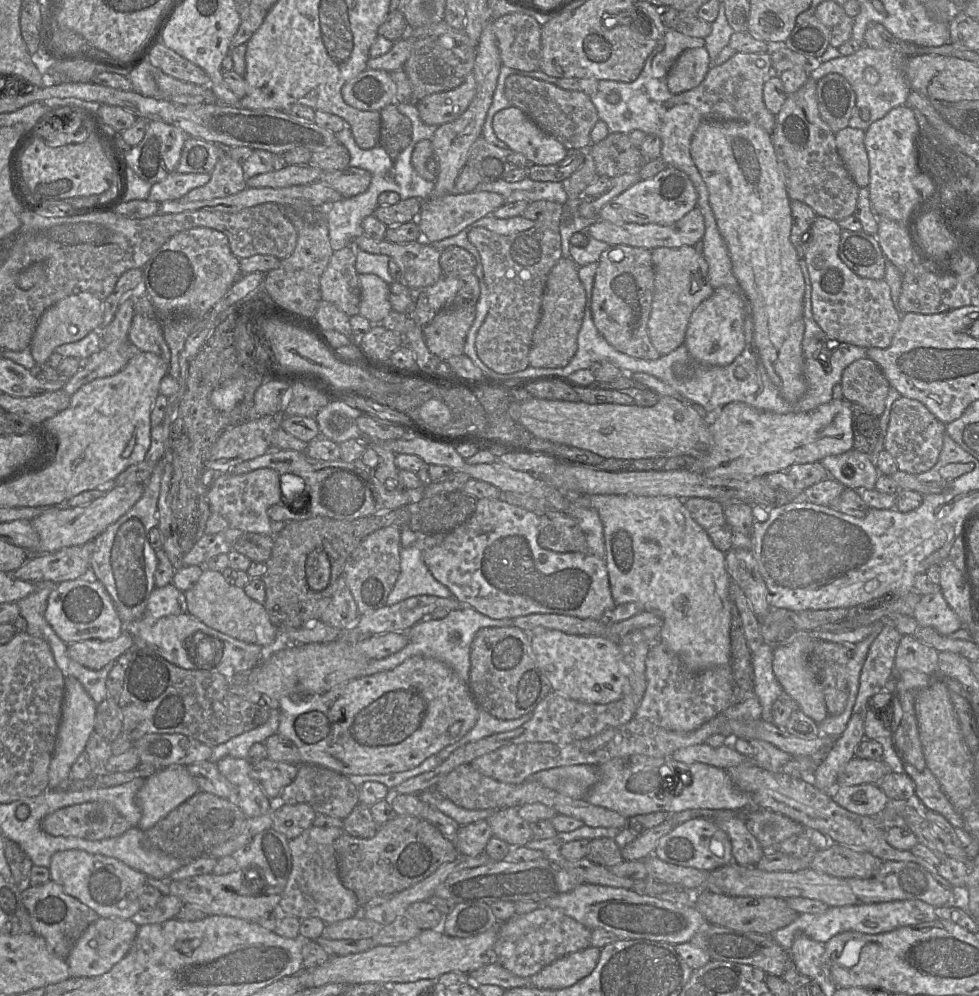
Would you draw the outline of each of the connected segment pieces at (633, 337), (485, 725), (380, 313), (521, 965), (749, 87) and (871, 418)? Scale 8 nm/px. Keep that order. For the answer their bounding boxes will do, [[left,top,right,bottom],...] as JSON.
[[591,245,661,360],[436,708,533,762],[358,274,392,325],[494,905,592,978],[665,52,776,135],[852,403,880,454]]

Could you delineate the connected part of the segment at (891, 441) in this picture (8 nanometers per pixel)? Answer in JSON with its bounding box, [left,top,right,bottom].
[884,396,945,474]

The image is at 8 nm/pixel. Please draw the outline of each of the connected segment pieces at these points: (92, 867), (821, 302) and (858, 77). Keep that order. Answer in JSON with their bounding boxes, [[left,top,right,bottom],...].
[[48,850,148,919],[803,216,902,348],[809,45,911,131]]

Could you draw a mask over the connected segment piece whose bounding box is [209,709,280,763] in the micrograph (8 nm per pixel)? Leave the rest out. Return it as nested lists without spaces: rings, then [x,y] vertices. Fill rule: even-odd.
[[[273,709],[269,719],[263,725],[214,747],[209,761],[216,763],[226,756],[248,758],[252,745],[258,742],[265,743],[267,738],[278,733],[279,724],[280,711]]]

